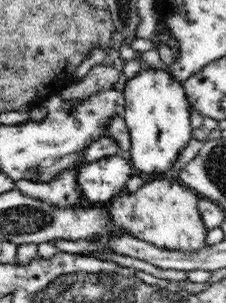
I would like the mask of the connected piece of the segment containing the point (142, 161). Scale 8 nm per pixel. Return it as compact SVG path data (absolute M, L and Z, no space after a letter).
M144 65L134 78L124 84L122 91L125 96L125 113L123 113L122 119L127 124L129 136L131 136L131 149L125 152L126 157L130 159L130 164L139 170L145 179L171 174L171 169L179 154L189 145L191 139L194 139L190 121L193 109L186 96L183 82L175 79L164 68L155 70Z

